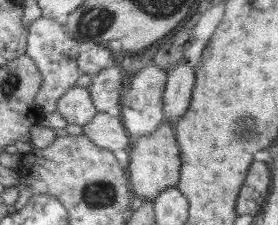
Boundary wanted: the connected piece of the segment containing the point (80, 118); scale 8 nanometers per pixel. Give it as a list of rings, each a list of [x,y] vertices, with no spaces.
[[[75,85],[60,97],[57,111],[70,125],[86,125],[96,115],[89,88]]]

